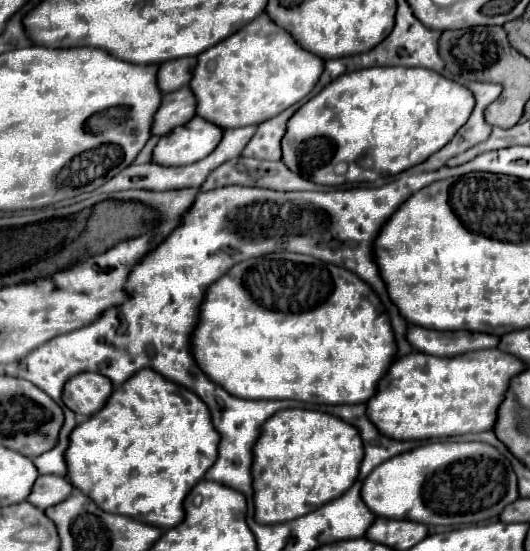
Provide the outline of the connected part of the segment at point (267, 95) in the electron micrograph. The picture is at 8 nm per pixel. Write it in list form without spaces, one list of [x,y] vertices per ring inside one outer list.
[[[258,16],[234,36],[228,36],[214,48],[196,58],[190,90],[198,98],[198,116],[226,128],[260,124],[310,94],[318,82],[324,60],[298,48],[286,30],[272,24],[268,16]]]

